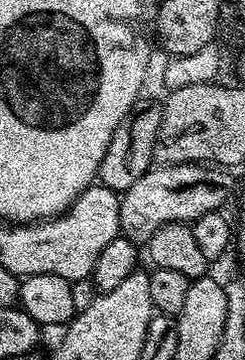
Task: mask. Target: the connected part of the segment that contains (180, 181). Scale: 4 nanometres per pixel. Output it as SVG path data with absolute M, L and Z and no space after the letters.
M200 162L154 165L120 195L121 234L132 242L147 244L163 224L191 224L199 216L207 216L207 212L221 210L229 198L229 178L225 174L224 169Z

